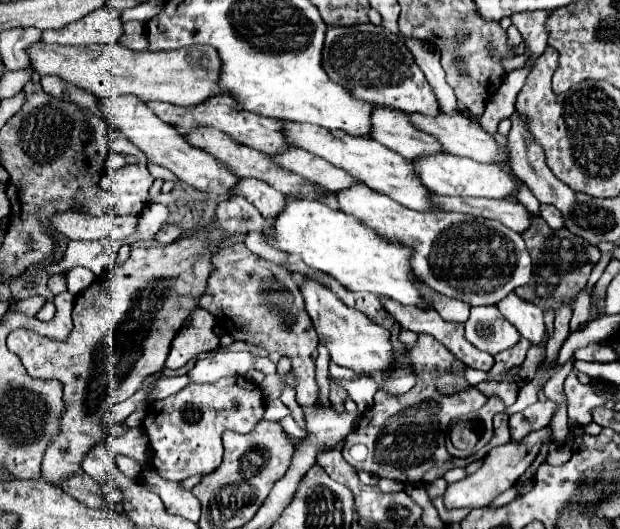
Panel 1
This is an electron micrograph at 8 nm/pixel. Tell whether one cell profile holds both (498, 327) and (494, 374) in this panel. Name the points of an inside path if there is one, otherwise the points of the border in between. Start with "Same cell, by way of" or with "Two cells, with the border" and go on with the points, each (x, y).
Two cells, with the border (495, 357), (496, 354), (516, 346), (522, 339)

